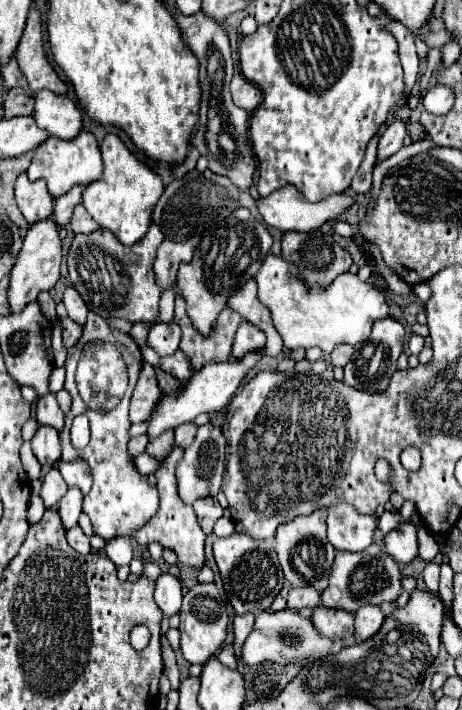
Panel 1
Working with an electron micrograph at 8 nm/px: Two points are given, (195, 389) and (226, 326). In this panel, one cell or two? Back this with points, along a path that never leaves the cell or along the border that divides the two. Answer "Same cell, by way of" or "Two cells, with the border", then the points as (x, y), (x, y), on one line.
Two cells, with the border (193, 372), (200, 371), (201, 369), (203, 369), (203, 367), (205, 367), (205, 365), (208, 365), (209, 363), (220, 363), (232, 360)

